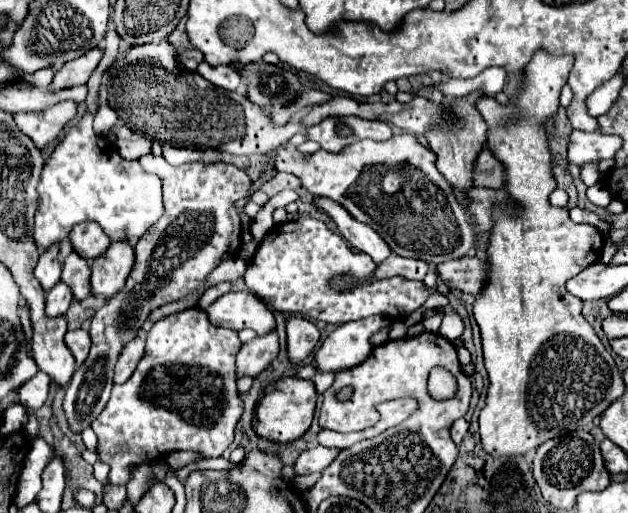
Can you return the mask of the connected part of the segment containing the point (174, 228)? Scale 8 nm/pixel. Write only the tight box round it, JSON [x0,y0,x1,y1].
[65,154,251,432]

